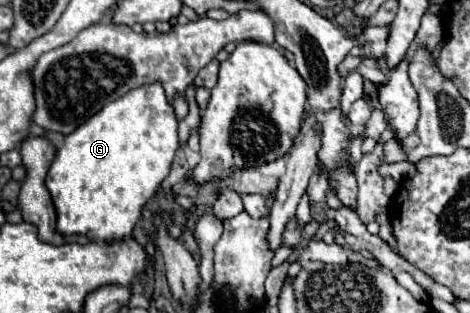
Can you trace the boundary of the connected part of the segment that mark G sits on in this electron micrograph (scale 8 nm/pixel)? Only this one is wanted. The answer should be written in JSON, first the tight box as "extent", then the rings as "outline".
{"extent":[45,81,179,241],"outline":[[[155,81],[145,87],[135,87],[133,91],[121,95],[121,99],[107,103],[97,115],[89,117],[81,127],[77,127],[77,131],[69,133],[45,177],[45,187],[49,189],[57,211],[59,233],[77,233],[101,241],[117,241],[129,237],[143,205],[157,193],[161,181],[169,175],[175,151],[179,149],[177,125],[179,121],[175,109],[169,103],[161,83]]]}

